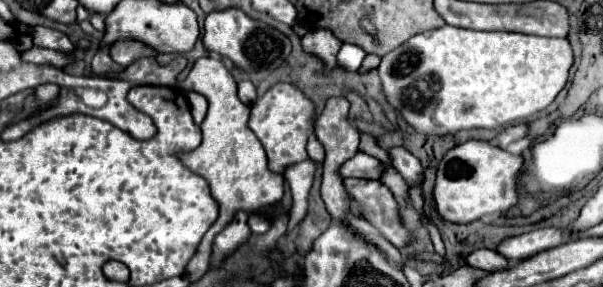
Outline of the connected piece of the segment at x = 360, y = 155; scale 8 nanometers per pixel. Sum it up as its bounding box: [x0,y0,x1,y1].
[339,152,383,180]

